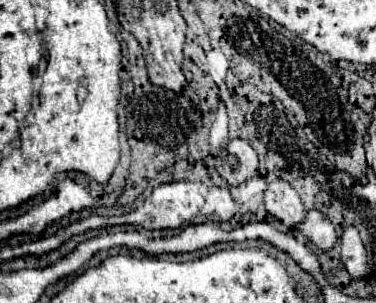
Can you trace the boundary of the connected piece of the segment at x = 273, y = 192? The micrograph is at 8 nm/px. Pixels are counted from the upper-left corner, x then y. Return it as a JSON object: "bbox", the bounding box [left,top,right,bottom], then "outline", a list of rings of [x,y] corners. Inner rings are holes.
{"bbox":[264,179,306,227],"outline":[[[282,179],[272,181],[266,189],[264,203],[266,203],[266,211],[276,219],[280,219],[286,227],[294,227],[300,221],[304,221],[306,215],[304,203],[288,181]]]}

